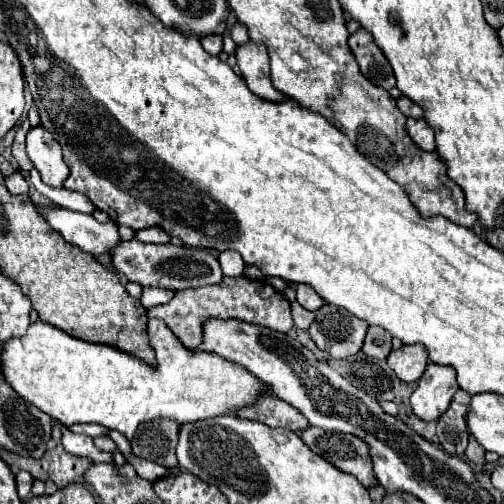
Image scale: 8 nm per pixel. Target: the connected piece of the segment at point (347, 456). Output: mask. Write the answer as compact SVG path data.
M308 427L302 433L302 439L314 453L320 453L326 461L334 463L340 471L352 473L364 487L368 489L378 487L376 475L372 473L368 443L360 441L360 437Z

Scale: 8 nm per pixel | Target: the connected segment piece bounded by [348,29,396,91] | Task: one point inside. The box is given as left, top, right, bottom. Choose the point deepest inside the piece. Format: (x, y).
(374, 66)

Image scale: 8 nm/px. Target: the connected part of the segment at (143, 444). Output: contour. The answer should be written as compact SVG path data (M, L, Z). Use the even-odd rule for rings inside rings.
M156 419L138 427L132 441L132 453L140 459L158 463L162 467L176 467L176 441L178 423L170 419Z

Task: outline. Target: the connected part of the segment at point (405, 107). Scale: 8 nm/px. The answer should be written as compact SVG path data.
M400 97L400 99L398 99L398 109L400 109L406 117L416 117L416 119L422 117L422 109L420 109L414 101L410 101L408 97Z

